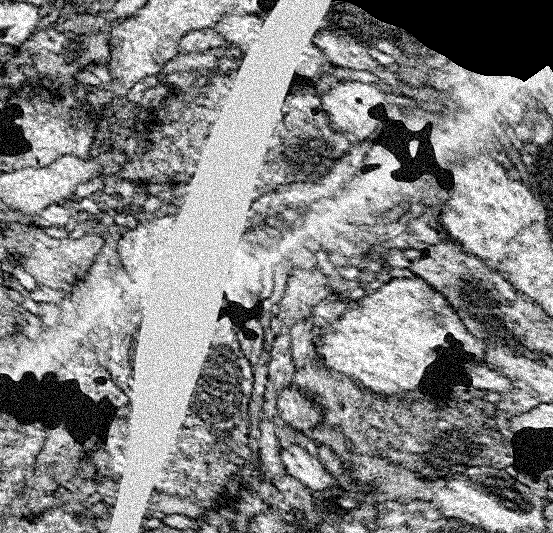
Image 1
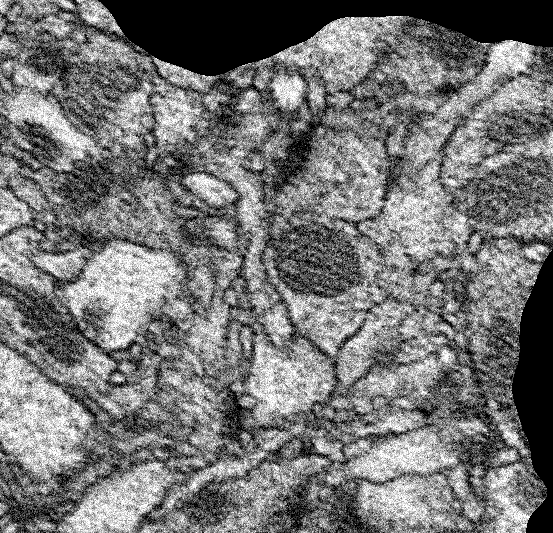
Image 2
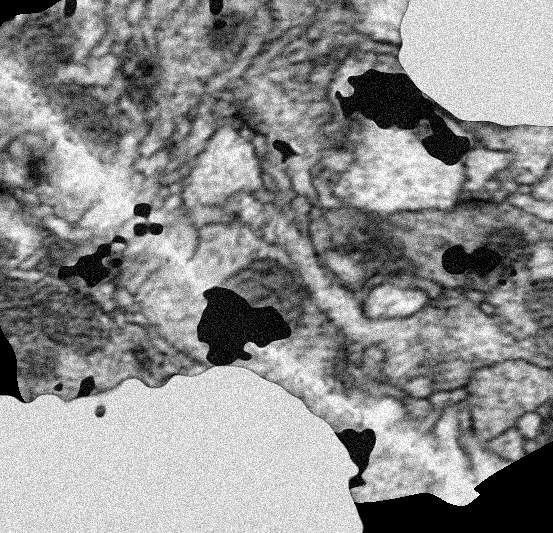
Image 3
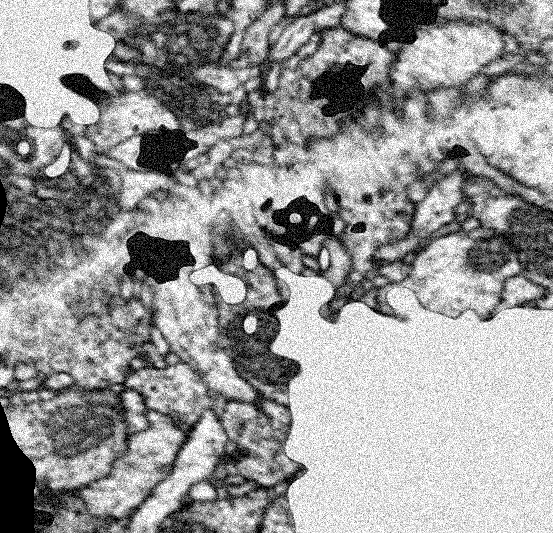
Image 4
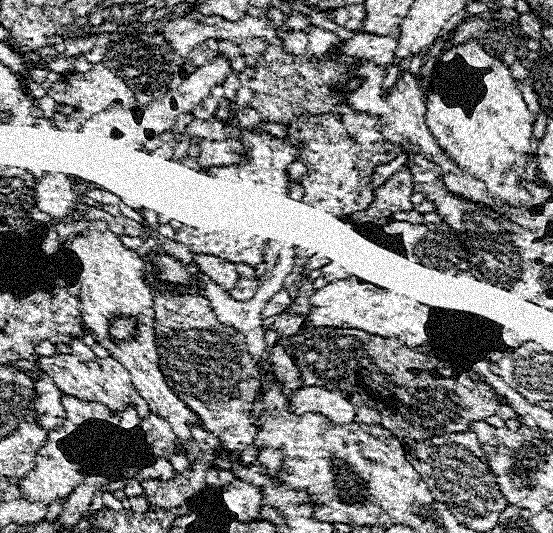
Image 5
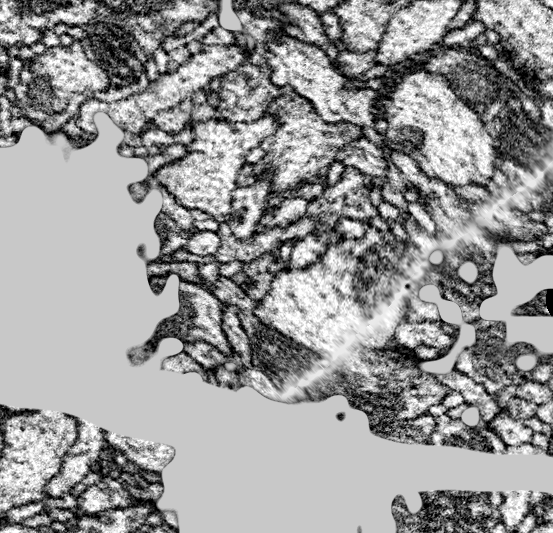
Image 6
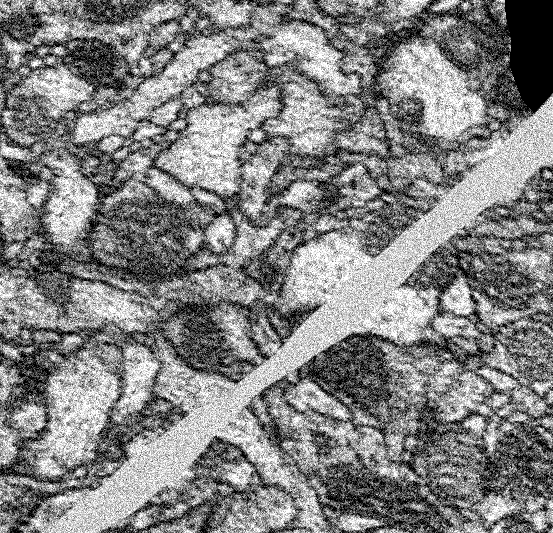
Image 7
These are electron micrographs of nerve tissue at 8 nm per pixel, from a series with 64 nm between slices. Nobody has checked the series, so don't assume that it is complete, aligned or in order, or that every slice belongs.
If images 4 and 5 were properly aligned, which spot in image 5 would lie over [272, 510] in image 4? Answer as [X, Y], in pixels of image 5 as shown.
[172, 524]

